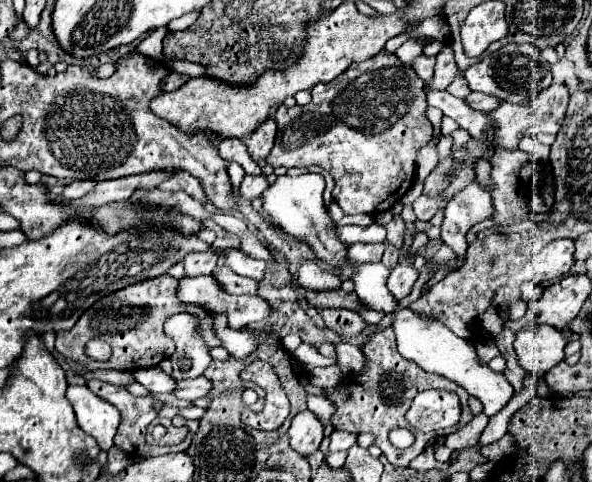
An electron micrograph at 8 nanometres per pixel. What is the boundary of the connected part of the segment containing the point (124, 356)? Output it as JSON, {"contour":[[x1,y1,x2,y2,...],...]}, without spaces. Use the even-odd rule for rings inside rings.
{"contour":[[163,273,159,277,139,281,139,283,125,287,125,289,119,289,115,293,105,295,103,299,99,299,95,305,91,305,79,317,79,321,73,325,73,329,57,333,55,349,67,359,75,359,75,361,85,363,89,371,95,371,95,369,135,371,135,369,143,369,143,365,155,367,165,357,173,355,173,351,175,351,175,341,171,337,167,337,163,331,165,321,169,317,173,317,175,313,195,315,195,319,199,321,201,339,205,341,205,345,217,347,219,341,213,335,211,315,205,309,199,309,195,305,179,305,179,301,175,301,175,285,177,285,177,279],[91,339,103,339,105,343,111,345,113,353,107,361,97,361,97,359,91,359,85,355,85,345]]}

